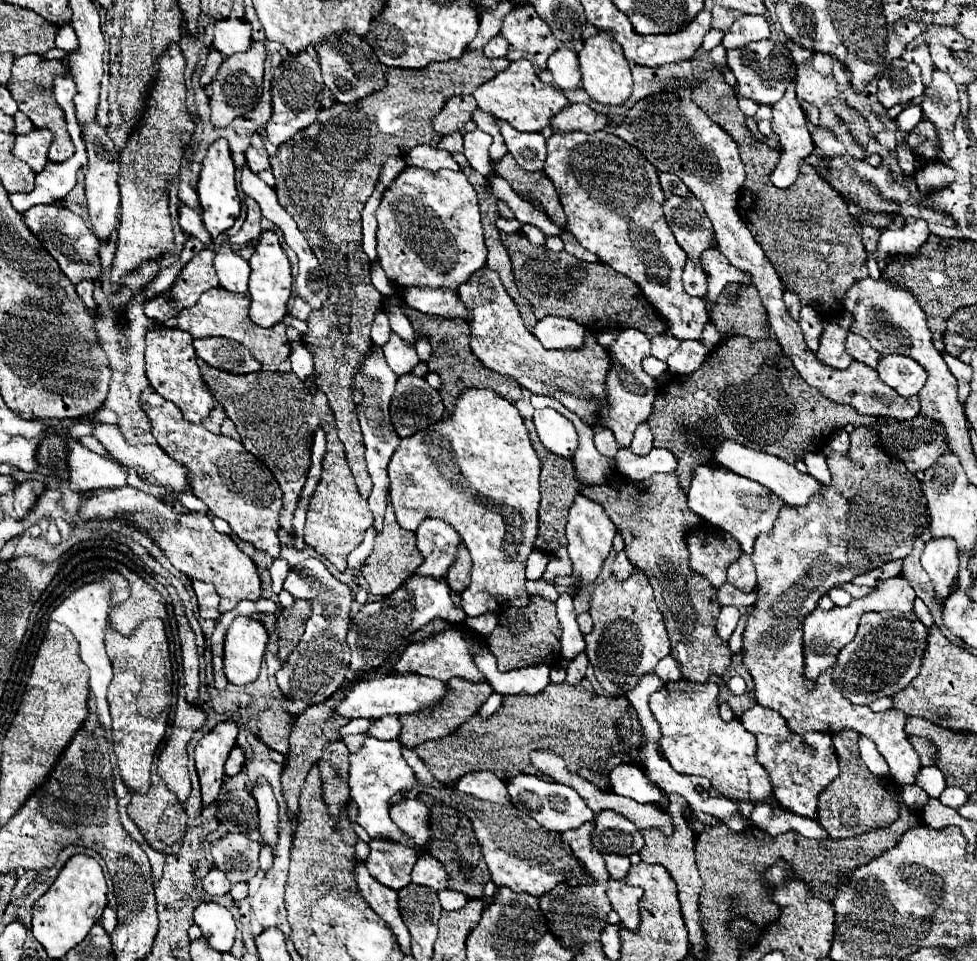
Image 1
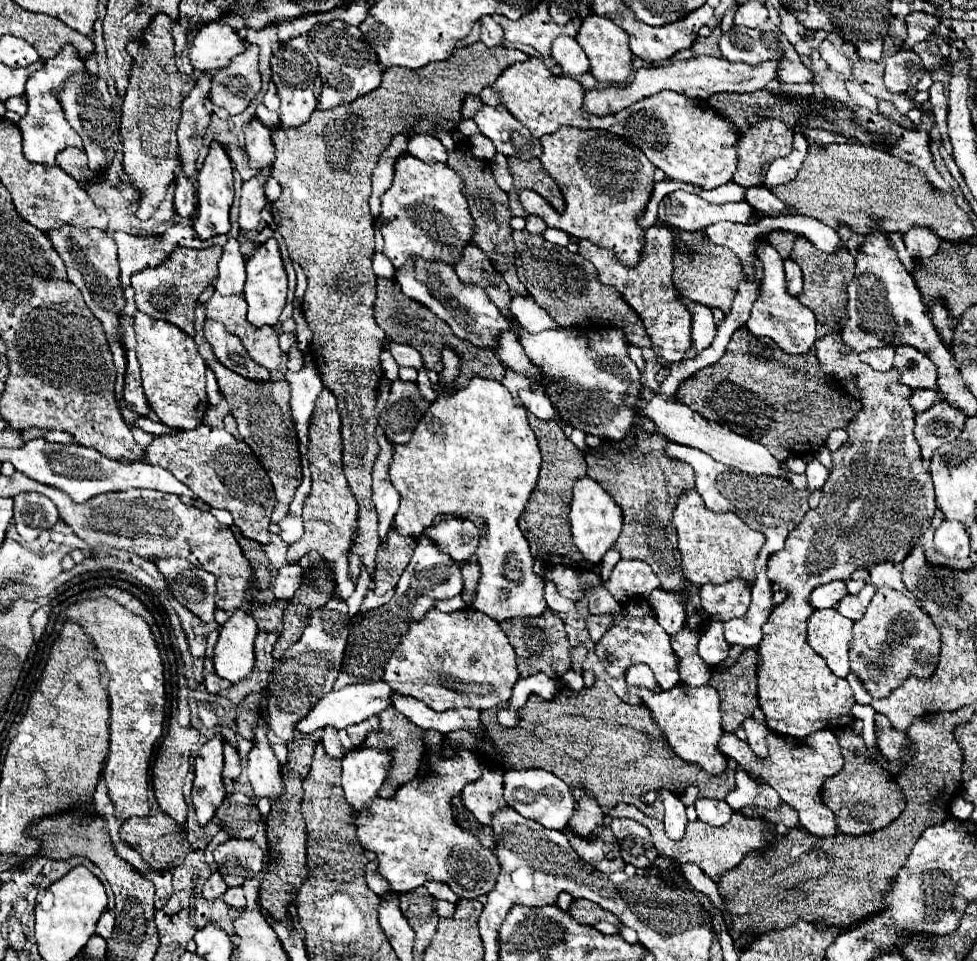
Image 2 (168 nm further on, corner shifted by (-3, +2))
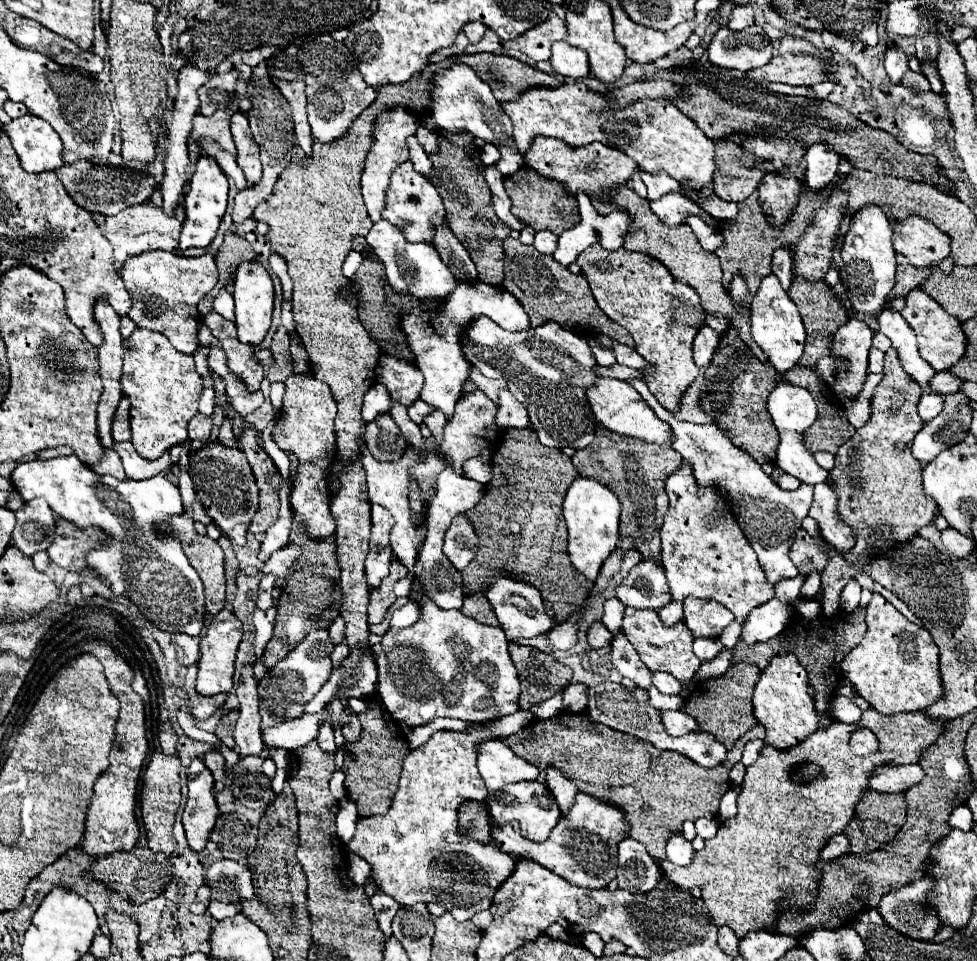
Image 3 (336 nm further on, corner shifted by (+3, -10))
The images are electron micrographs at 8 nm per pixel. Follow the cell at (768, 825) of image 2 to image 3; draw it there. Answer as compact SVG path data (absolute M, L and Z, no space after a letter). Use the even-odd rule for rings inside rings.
M868 708L856 726L832 722L828 728L816 730L800 744L784 750L764 744L760 758L746 768L738 796L738 814L730 818L730 828L722 824L716 838L706 840L704 848L694 852L688 866L676 866L670 860L658 860L658 866L678 888L700 888L714 924L730 926L738 938L750 930L772 926L784 898L790 898L794 906L810 908L820 880L814 862L820 858L826 840L840 834L854 816L854 806L864 788L868 788L872 770L888 762L918 762L922 750L944 732L944 724L942 720L924 718L922 712L884 716ZM862 726L870 728L880 742L878 752L868 758L854 756L848 748L850 734ZM804 762L818 764L824 774L804 786L794 786L790 772Z

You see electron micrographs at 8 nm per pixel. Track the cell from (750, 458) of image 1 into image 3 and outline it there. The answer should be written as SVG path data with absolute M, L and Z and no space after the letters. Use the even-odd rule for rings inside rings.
M598 378L596 386L592 386L592 388L586 390L586 396L588 396L588 402L592 406L592 412L594 412L596 420L604 428L608 428L612 432L618 432L618 434L624 434L624 436L646 440L650 444L660 444L660 446L668 444L668 446L672 446L674 434L670 430L670 424L662 422L654 414L654 410L644 402L644 398L628 382Z

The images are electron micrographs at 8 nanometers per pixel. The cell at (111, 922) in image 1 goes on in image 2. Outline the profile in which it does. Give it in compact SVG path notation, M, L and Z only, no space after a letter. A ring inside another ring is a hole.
M104 912L102 918L98 920L96 934L102 936L102 938L110 938L112 936L112 930L114 930L114 916L110 912Z

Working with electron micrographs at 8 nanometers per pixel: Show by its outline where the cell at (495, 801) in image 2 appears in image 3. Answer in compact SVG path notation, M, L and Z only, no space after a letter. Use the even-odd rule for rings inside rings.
M578 792L576 804L570 808L568 816L560 818L556 828L550 832L548 840L542 844L524 840L520 836L520 828L516 824L496 824L490 818L490 832L492 842L508 854L514 856L528 856L546 868L560 874L574 886L584 888L604 888L608 882L616 878L616 860L618 860L618 842L628 836L628 826L624 824L624 814L620 808L610 804L602 804L592 796Z

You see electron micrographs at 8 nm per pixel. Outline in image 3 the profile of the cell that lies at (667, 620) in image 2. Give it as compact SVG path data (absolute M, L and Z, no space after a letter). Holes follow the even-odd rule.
M684 462L684 466L666 480L666 492L670 498L670 510L664 518L660 536L664 560L662 566L666 570L672 600L666 604L666 608L658 610L658 616L666 626L672 626L684 618L682 602L688 594L712 598L724 604L736 616L736 622L727 626L720 635L724 648L732 650L740 638L741 624L748 612L768 602L774 596L774 586L766 582L756 552L742 534L726 500L712 490L700 492L696 488L692 466L688 462Z

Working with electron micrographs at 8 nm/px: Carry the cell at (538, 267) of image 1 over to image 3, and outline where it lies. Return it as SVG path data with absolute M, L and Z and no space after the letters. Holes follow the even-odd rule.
M506 238L504 240L504 290L508 290L512 296L520 300L524 310L530 316L532 326L540 326L546 322L556 322L572 332L576 332L582 338L594 338L598 334L606 334L614 338L616 342L622 342L626 346L634 346L634 340L630 332L612 322L596 304L590 286L582 274L572 274L566 266L558 264L552 256L540 254L534 246L526 246L520 240Z

